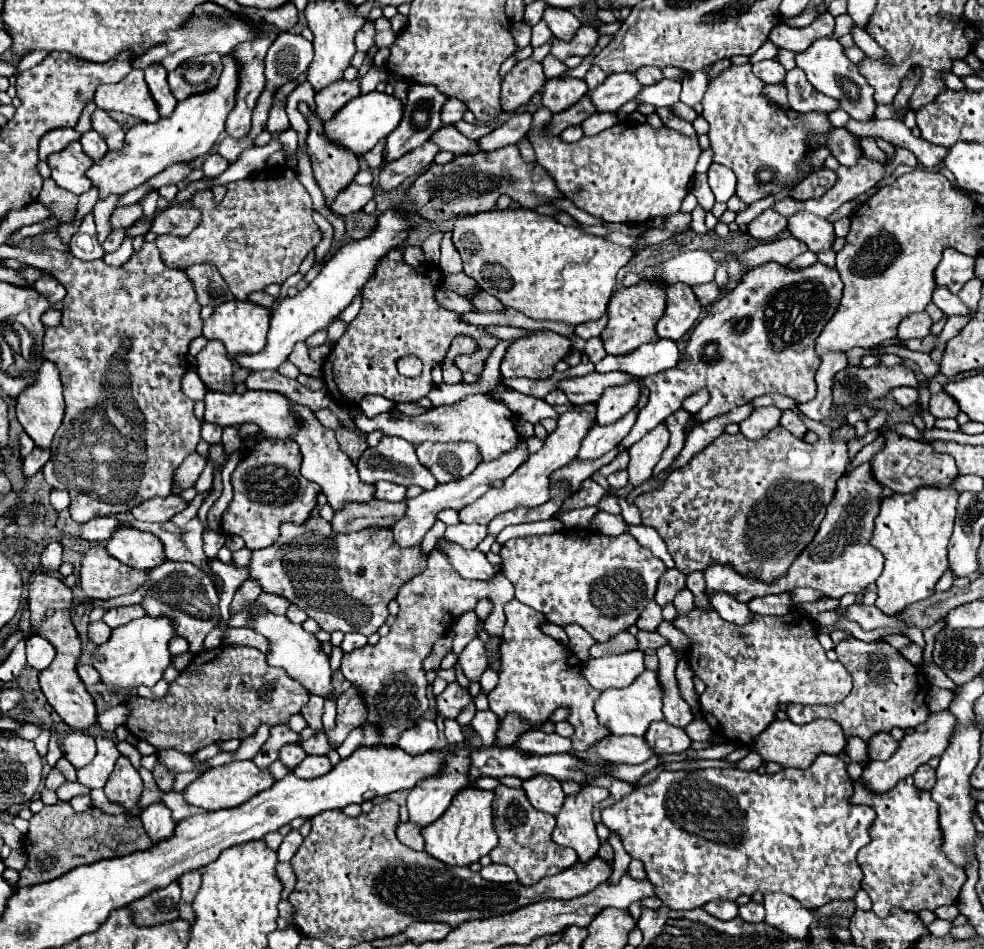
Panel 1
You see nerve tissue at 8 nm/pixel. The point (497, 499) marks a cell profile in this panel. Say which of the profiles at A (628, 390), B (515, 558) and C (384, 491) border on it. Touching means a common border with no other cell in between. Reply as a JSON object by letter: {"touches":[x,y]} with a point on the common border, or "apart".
{"A":{"touches":[595,413]},"B":"apart","C":"apart"}

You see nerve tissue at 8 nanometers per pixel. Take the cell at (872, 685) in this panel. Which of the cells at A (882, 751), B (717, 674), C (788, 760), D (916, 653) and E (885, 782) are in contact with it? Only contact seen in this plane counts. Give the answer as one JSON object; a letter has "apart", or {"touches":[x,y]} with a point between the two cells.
{"A":{"touches":[876,733]},"B":{"touches":[830,704]},"C":{"touches":[819,719]},"D":{"touches":[908,660]},"E":{"touches":[920,723]}}

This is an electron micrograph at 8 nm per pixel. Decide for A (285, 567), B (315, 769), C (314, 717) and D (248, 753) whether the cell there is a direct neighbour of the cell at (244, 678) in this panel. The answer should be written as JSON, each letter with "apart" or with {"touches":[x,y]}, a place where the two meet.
{"A":"apart","B":"apart","C":{"touches":[305,704]},"D":{"touches":[256,730]}}

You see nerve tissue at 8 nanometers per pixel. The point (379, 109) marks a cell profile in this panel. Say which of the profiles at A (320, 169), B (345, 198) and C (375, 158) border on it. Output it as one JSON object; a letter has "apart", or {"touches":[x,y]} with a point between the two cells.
{"A":{"touches":[336,144]},"B":"apart","C":{"touches":[374,146]}}

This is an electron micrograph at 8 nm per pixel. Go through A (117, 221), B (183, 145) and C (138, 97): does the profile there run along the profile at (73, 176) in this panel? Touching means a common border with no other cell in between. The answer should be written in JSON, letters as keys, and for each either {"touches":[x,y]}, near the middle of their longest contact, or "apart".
{"A":"apart","B":{"touches":[87,176]},"C":"apart"}

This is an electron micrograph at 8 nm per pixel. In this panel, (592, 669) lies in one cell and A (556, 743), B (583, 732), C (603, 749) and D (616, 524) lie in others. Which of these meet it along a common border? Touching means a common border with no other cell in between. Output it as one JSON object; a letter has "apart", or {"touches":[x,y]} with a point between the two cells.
{"A":"apart","B":{"touches":[588,681]},"C":"apart","D":"apart"}

